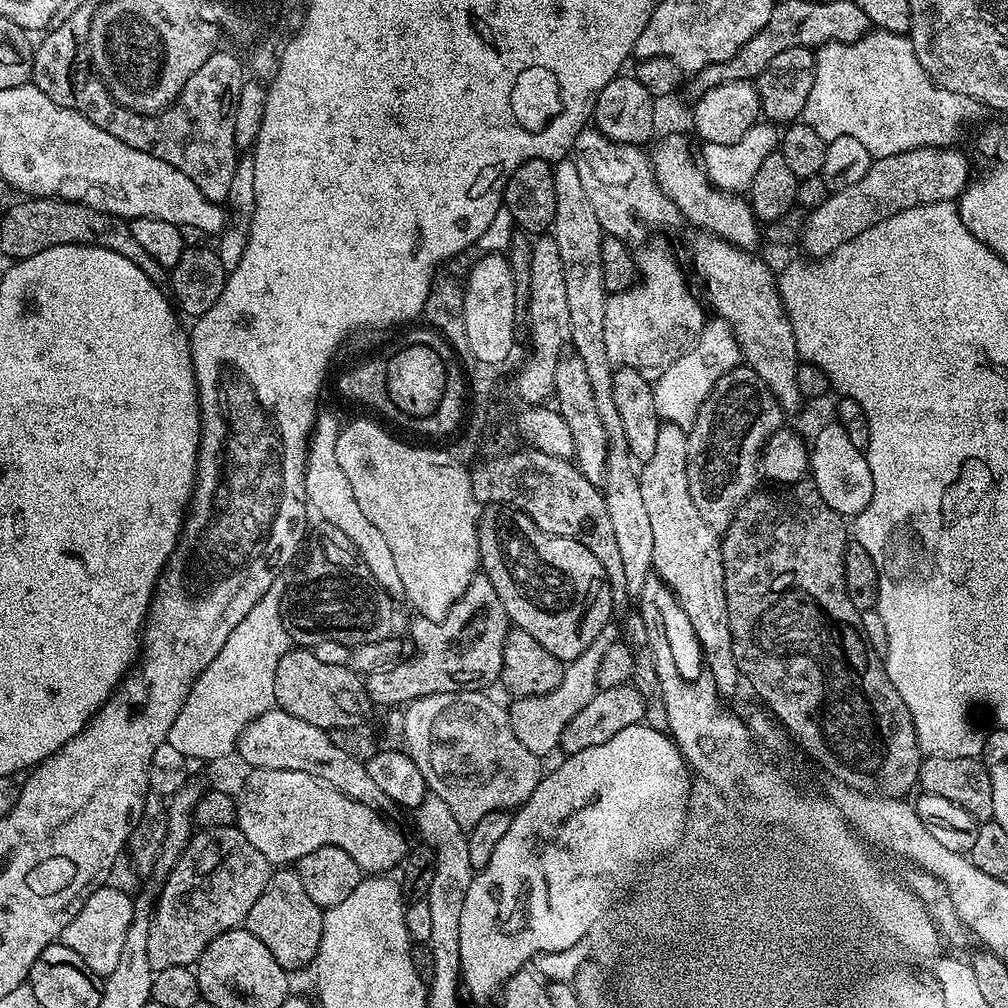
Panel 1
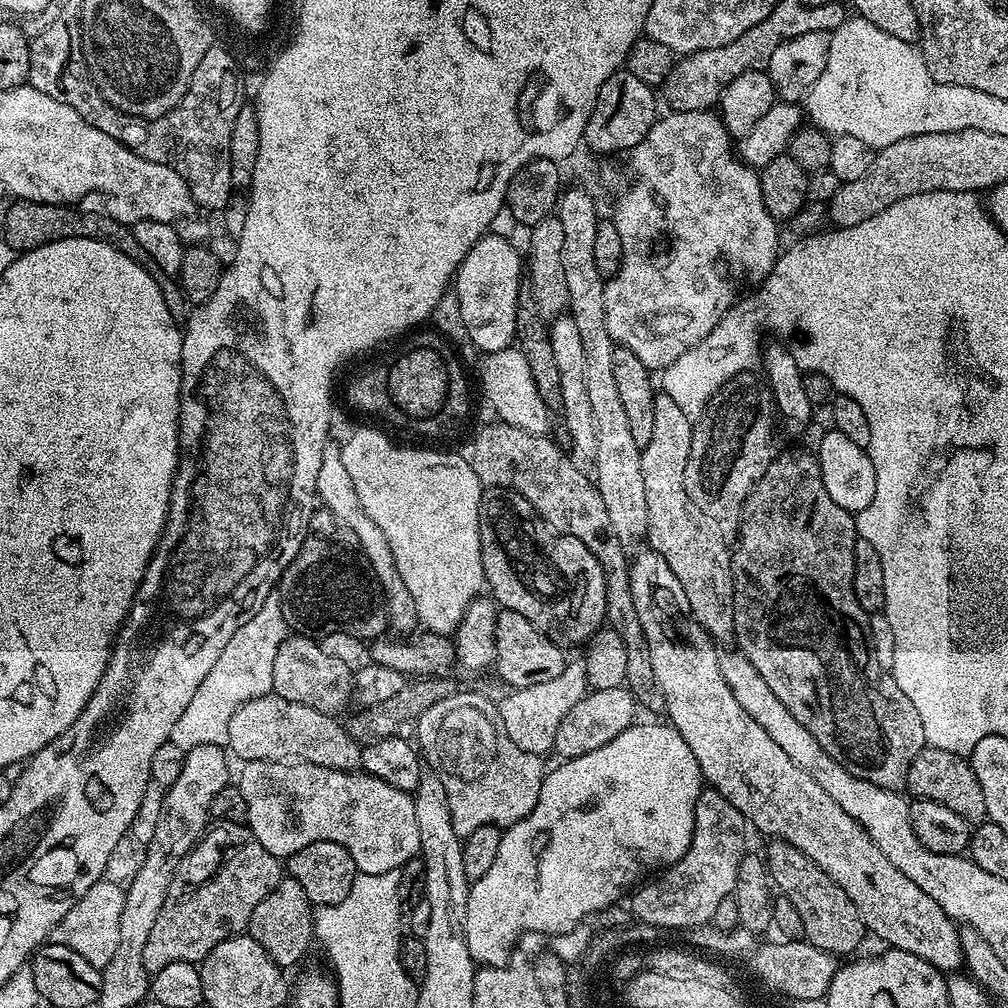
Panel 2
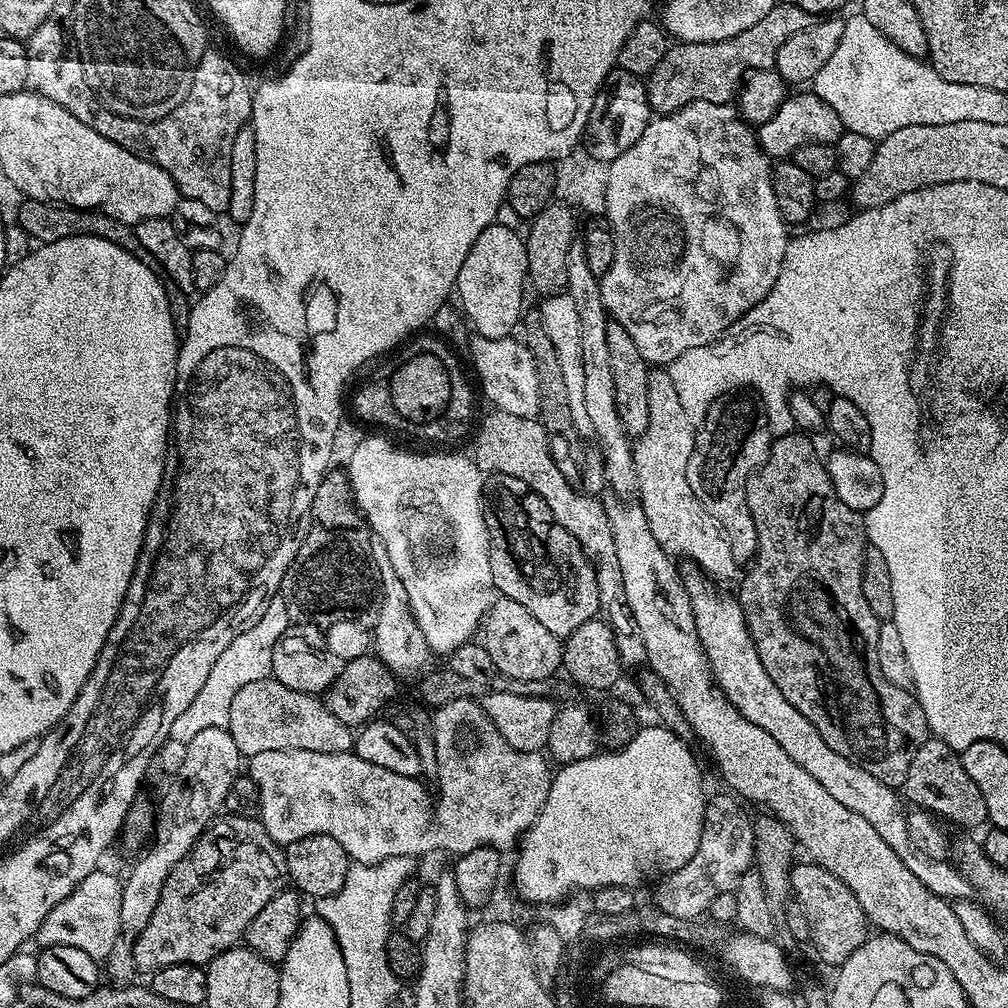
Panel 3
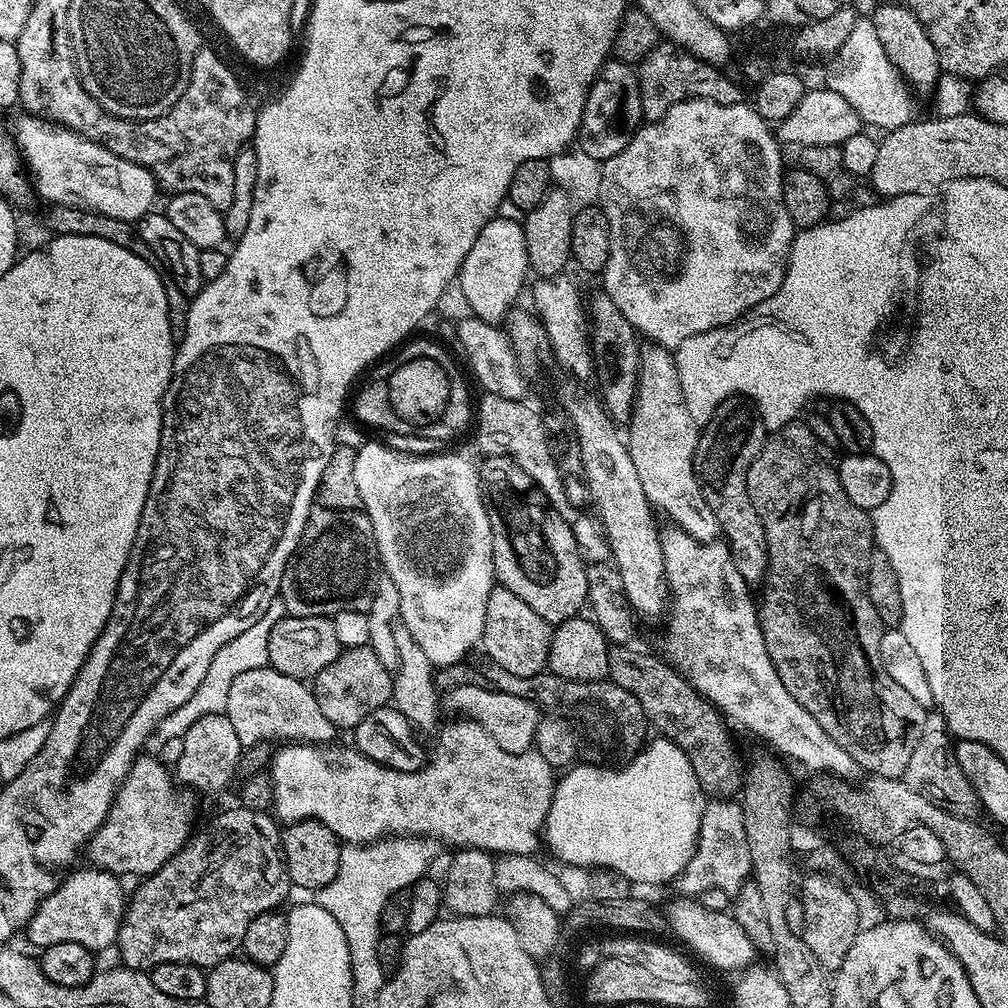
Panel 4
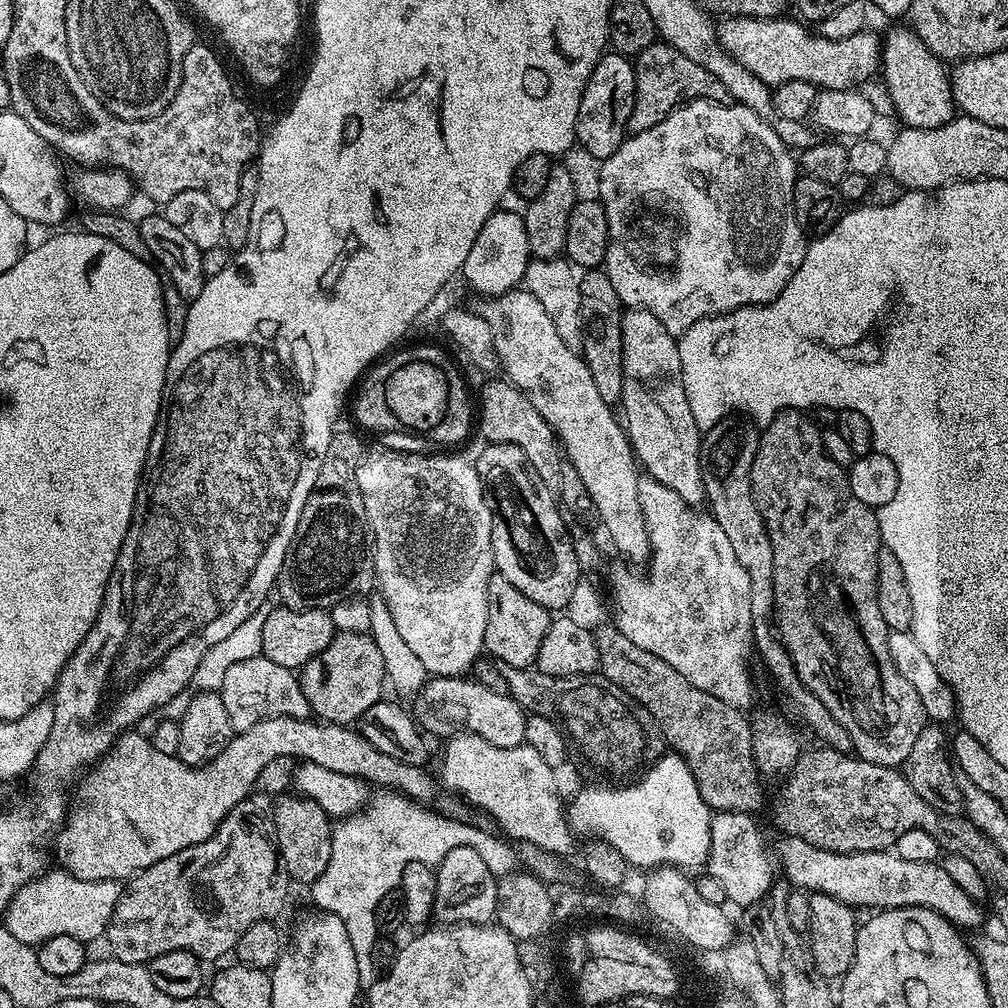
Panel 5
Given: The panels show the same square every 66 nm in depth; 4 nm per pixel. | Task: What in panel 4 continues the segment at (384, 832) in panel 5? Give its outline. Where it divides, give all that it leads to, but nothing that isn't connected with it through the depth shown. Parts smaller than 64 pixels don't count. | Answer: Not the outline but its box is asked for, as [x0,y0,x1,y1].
[314,836,437,1005]

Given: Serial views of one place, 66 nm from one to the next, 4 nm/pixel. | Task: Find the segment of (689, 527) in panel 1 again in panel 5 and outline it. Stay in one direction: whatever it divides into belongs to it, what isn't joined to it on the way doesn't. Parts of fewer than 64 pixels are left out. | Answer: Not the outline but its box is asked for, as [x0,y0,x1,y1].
[619,308,705,506]

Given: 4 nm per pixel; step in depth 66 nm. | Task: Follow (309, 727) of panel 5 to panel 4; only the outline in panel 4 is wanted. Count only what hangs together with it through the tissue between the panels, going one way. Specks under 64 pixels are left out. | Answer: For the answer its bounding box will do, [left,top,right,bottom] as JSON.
[87,755,196,878]

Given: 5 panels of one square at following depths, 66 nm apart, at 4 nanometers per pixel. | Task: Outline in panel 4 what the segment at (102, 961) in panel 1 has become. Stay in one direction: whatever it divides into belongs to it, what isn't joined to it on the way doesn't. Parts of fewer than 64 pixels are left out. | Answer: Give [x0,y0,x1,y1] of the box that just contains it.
[26,866,126,950]

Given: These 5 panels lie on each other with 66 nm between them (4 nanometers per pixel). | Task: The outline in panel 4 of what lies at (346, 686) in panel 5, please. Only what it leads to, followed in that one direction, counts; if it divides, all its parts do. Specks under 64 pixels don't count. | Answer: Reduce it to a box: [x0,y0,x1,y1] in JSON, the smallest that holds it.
[312,646,392,730]

